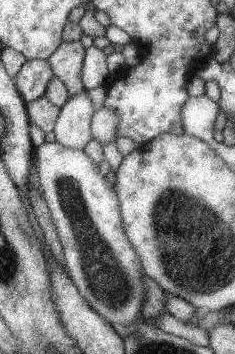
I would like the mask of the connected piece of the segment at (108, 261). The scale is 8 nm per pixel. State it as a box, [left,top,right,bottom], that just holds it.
[35,142,146,325]

